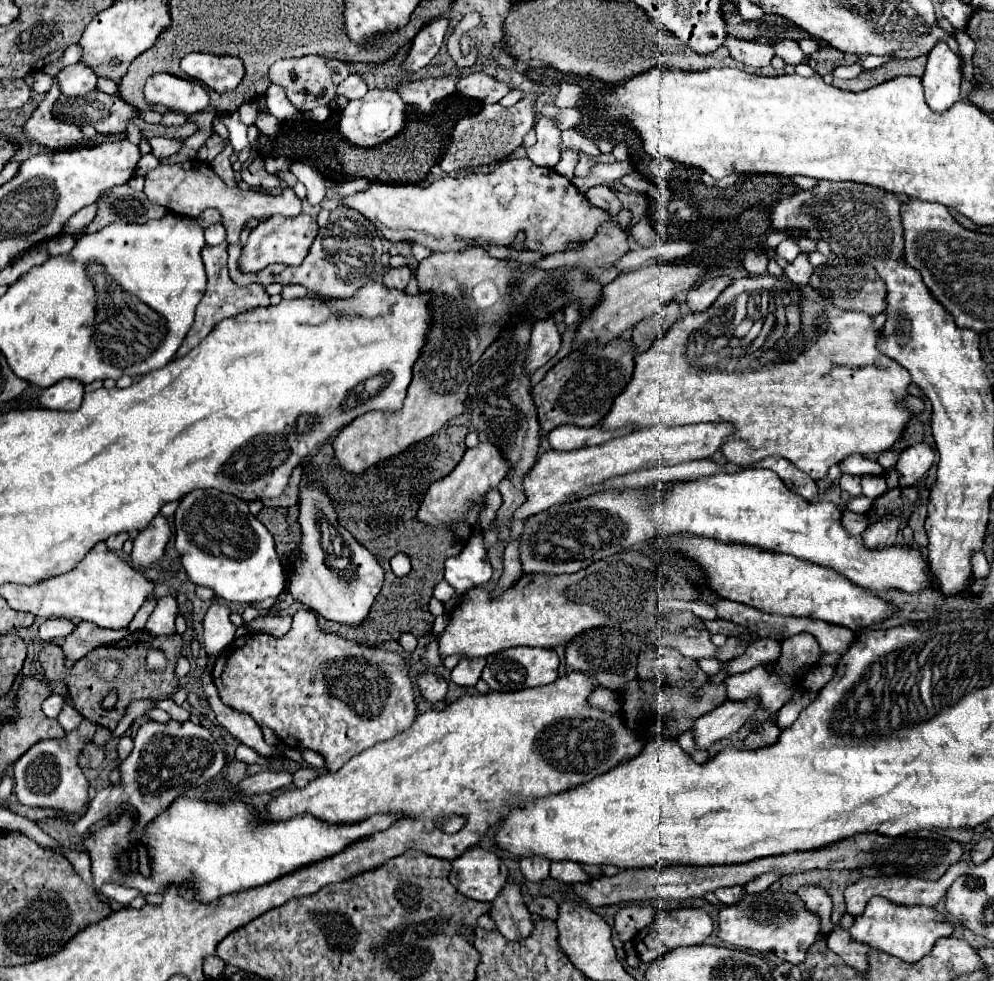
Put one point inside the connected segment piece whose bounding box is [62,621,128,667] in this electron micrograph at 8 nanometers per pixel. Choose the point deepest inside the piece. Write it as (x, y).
(85, 637)

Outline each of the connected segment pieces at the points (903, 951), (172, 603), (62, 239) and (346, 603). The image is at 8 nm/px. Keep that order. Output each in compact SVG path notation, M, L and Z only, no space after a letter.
M872 897L868 901L866 911L854 917L854 923L850 929L852 939L856 939L858 943L866 943L878 951L900 957L906 963L920 961L924 955L928 955L928 951L934 947L938 939L950 937L952 931L954 927L946 915L922 905L916 905L916 907L896 905L884 897Z
M162 597L146 623L150 635L170 635L174 633L174 619L178 613L178 603L174 597Z
M58 235L54 239L48 241L48 247L50 247L50 255L62 255L62 253L70 253L72 247L74 247L76 239L70 237L70 235Z
M308 485L300 489L298 505L302 545L296 569L290 575L292 597L328 621L344 623L350 627L356 627L356 623L364 623L382 587L382 567L366 547L362 547L344 527L338 525L332 503L322 487Z

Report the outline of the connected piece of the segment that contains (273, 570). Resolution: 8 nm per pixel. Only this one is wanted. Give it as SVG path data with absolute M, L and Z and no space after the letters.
M196 489L180 499L180 505L174 513L174 527L176 527L174 547L180 553L182 567L186 569L188 579L194 585L210 587L216 593L216 597L236 603L252 603L262 601L266 597L276 597L284 589L286 573L274 549L274 539L270 531L256 519L256 515L250 513L246 501L216 489Z

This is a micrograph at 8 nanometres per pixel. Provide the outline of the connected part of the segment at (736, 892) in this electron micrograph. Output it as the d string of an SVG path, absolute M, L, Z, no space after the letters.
M734 885L734 887L722 887L718 891L714 891L716 897L720 899L720 903L724 905L732 905L732 903L738 903L740 901L740 893L742 893L742 887Z

